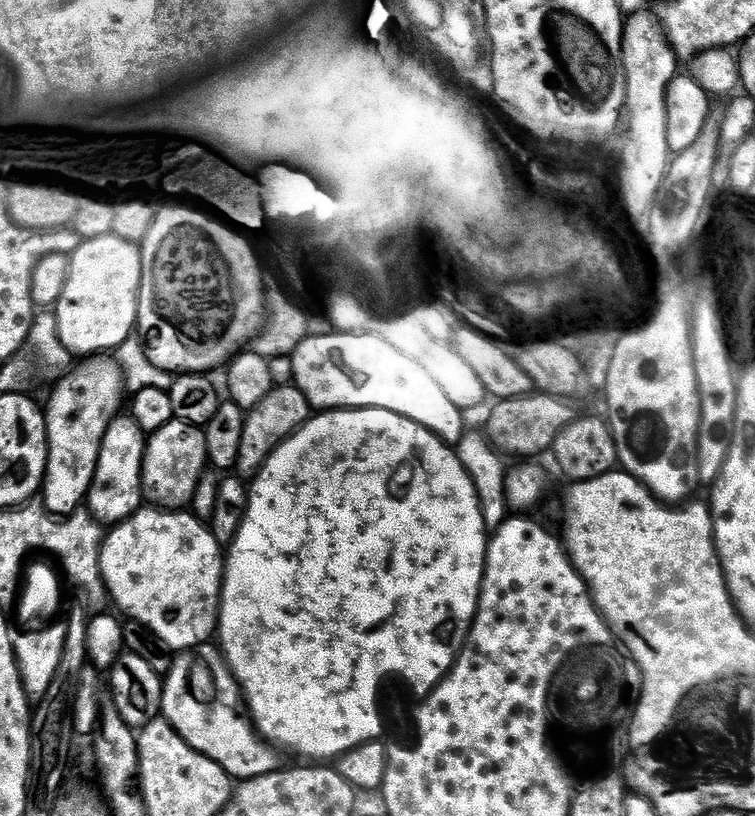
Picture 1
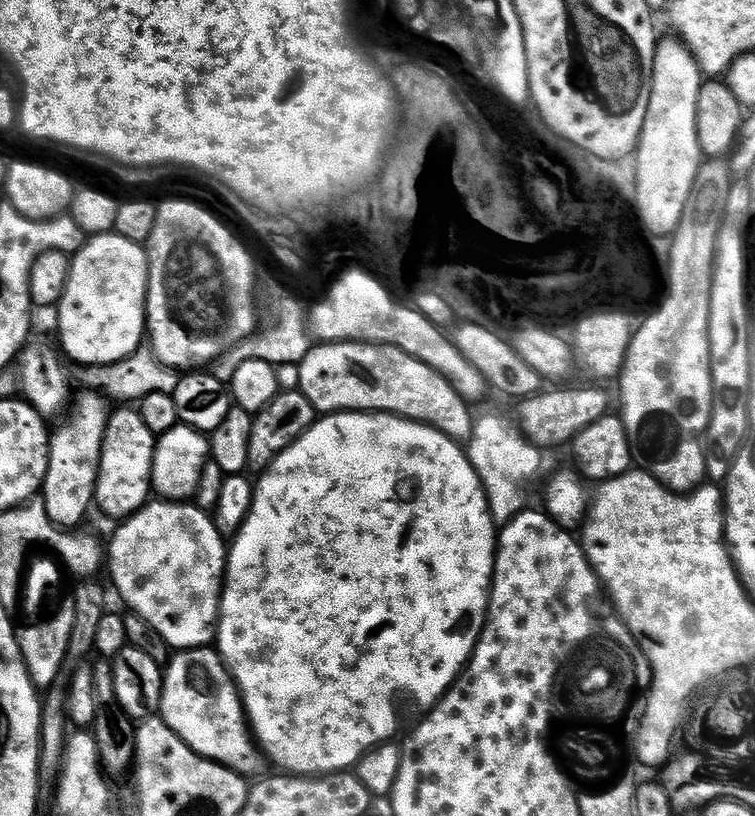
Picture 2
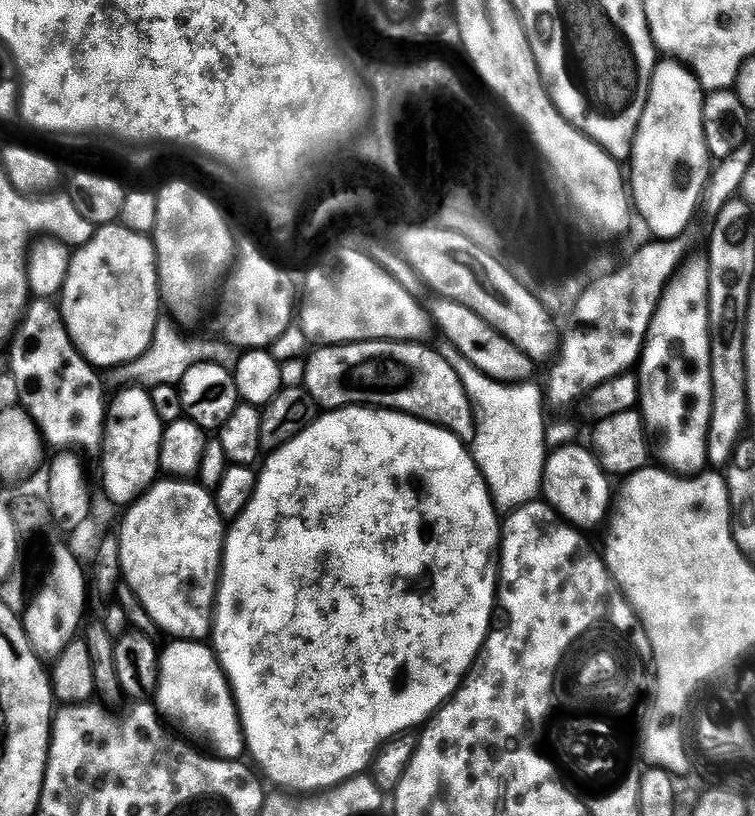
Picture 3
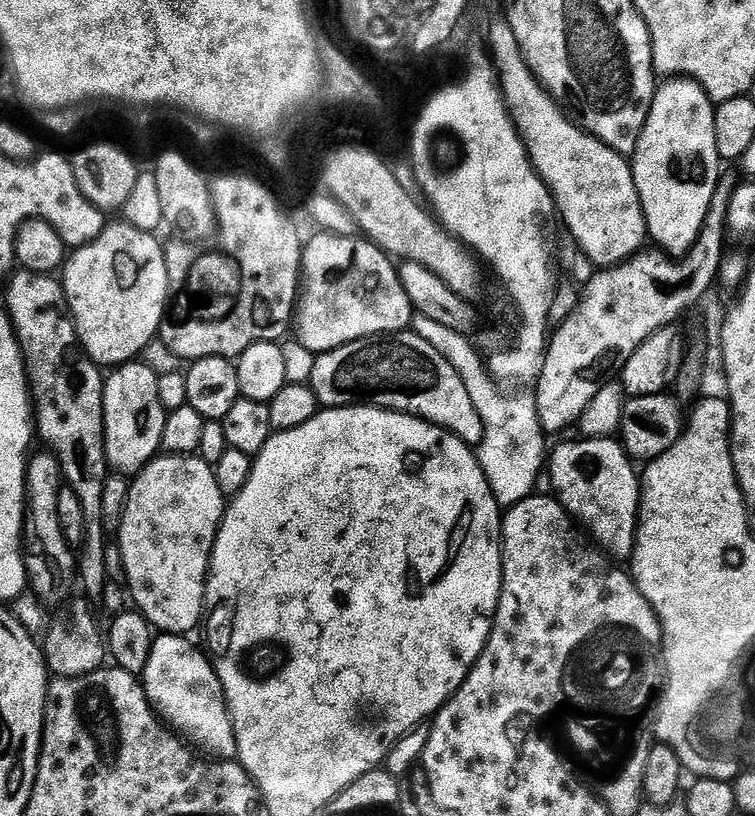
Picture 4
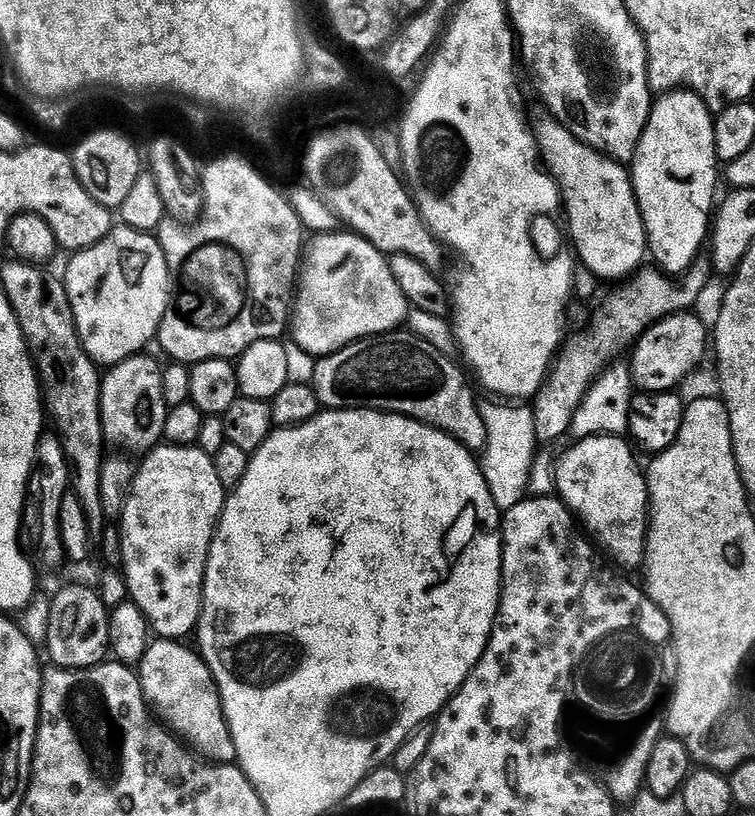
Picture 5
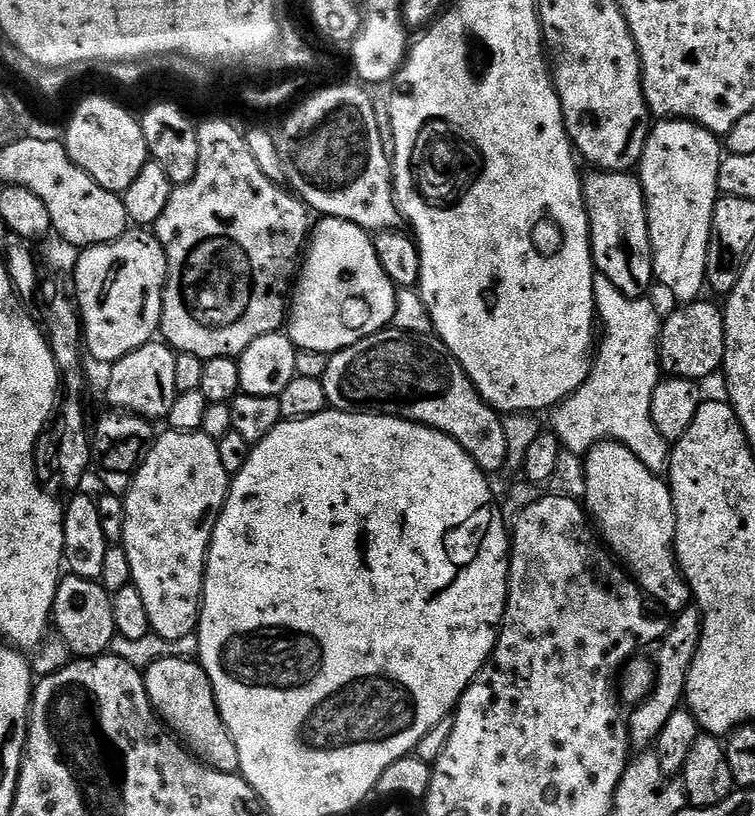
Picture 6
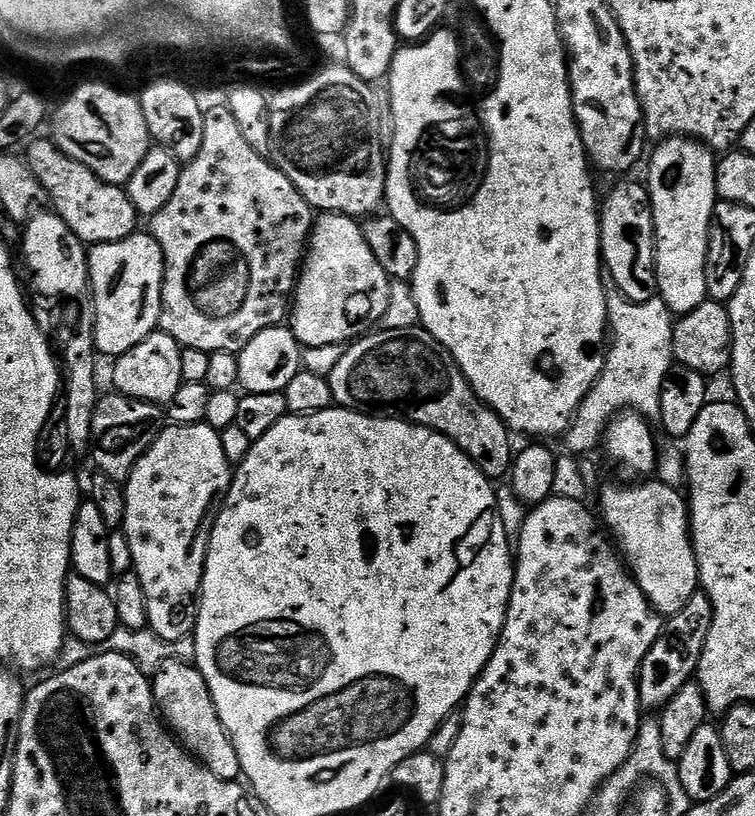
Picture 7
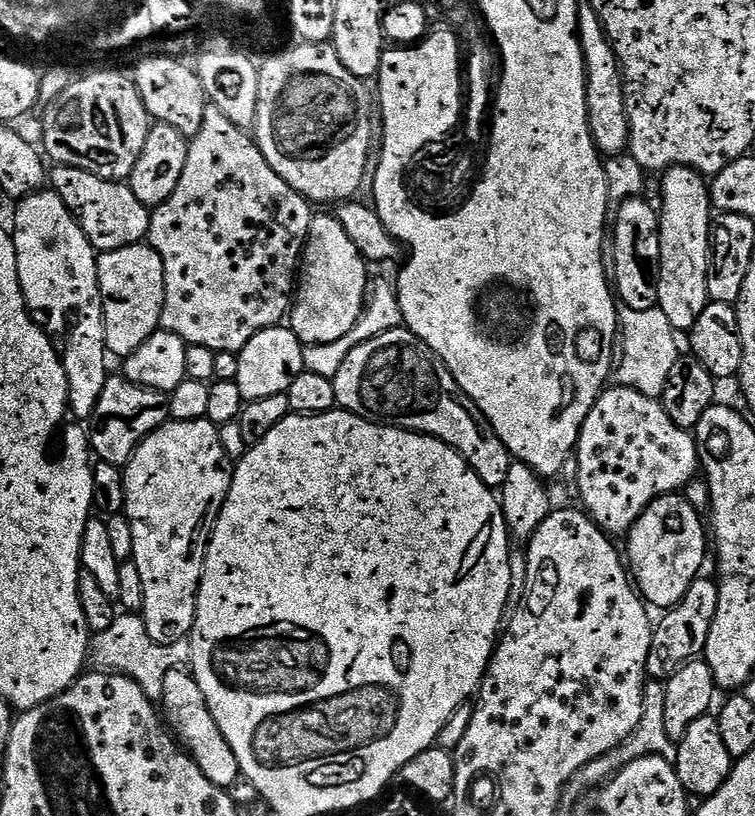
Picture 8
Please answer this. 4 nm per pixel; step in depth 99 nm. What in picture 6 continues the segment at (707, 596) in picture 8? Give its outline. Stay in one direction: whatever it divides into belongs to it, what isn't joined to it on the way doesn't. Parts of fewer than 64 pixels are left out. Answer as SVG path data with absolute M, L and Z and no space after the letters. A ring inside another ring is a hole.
M689 606L684 611L675 613L667 634L663 636L655 649L655 652L657 651L656 656L654 655L655 685L652 691L648 693L648 697L632 711L632 715L626 720L628 739L633 749L651 749L655 745L662 726L666 726L666 718L670 718L670 714L674 714L681 707L682 701L685 699L684 687L688 681L690 666L700 645L701 631L702 621L699 608Z

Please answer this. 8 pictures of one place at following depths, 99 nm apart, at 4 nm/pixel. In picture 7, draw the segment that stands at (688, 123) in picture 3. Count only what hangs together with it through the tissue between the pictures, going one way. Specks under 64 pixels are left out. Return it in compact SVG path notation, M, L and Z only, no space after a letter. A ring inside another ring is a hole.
M674 136L657 144L646 179L656 235L656 286L669 313L682 317L708 299L704 267L708 265L708 227L718 203L718 160L713 149L699 140Z

